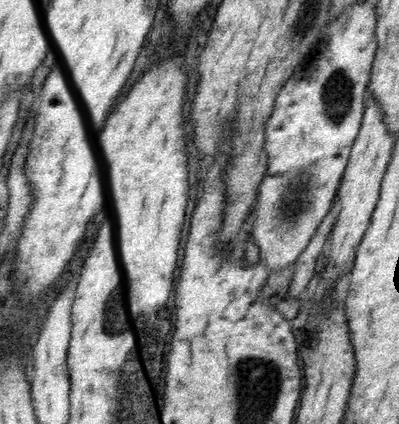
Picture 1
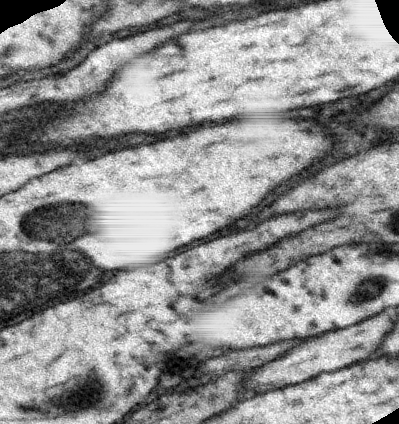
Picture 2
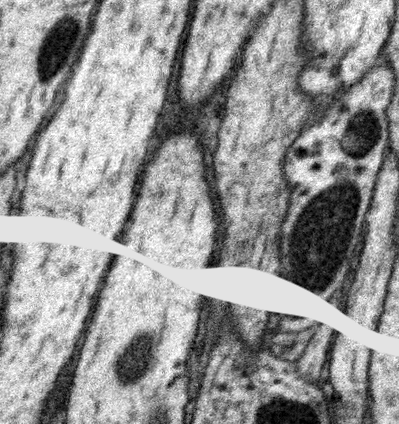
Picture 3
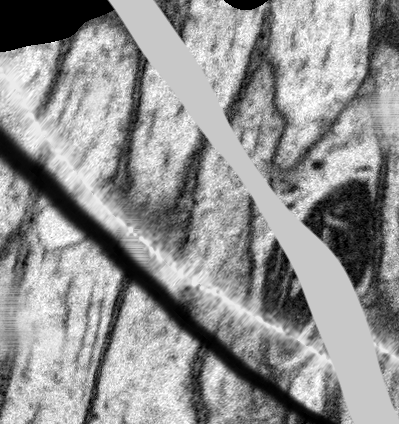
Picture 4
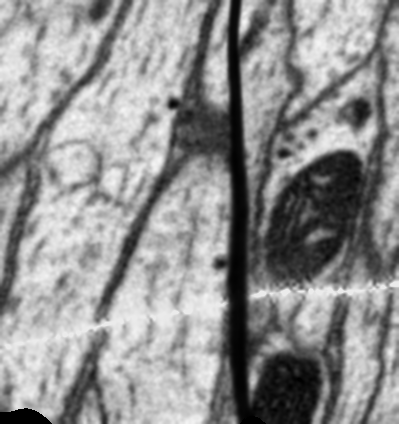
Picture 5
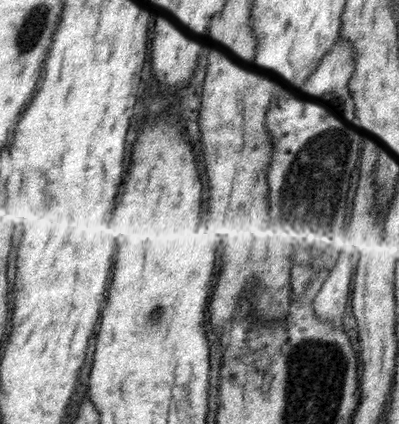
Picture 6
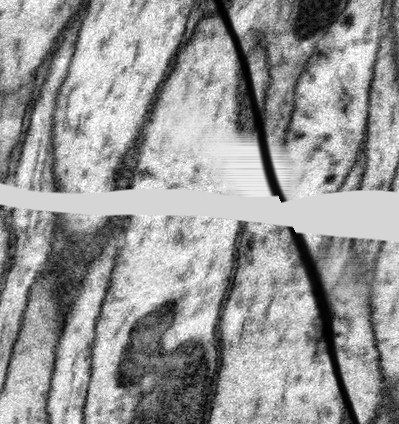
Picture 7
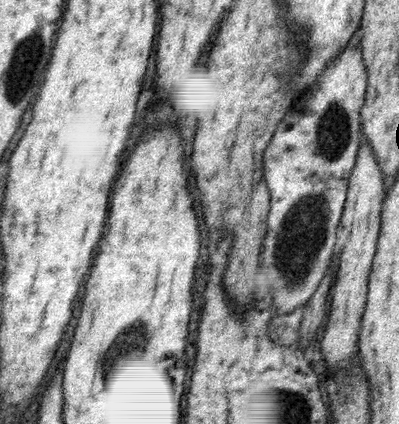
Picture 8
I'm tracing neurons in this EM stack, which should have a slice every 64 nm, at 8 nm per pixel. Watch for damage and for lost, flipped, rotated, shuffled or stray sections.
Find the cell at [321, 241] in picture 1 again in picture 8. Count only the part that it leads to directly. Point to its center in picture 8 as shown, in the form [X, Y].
[316, 309]

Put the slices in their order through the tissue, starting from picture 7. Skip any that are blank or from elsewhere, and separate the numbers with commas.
7, 2, 1, 8, 3, 6, 5, 4

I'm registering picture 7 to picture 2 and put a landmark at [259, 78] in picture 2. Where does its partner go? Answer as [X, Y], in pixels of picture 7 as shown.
[129, 73]

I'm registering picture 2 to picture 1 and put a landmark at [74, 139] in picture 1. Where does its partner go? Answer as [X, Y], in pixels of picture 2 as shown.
[159, 81]

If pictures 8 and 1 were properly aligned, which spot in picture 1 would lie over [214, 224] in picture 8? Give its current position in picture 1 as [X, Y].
[200, 186]

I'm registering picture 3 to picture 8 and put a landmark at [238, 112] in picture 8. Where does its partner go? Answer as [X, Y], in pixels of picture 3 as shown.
[266, 110]

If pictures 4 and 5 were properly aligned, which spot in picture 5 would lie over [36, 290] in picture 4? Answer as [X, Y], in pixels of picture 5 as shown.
[41, 223]

